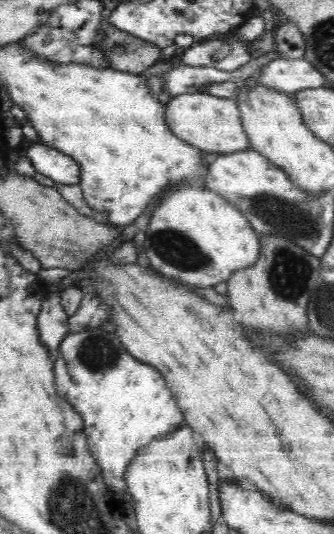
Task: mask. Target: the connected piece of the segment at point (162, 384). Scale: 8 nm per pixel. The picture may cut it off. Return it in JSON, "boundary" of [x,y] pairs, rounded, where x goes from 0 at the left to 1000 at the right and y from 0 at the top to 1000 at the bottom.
{"boundary":[[[329,612],[314,614],[272,614],[243,624],[210,624],[195,631],[192,639],[177,646],[177,657],[171,657],[162,676],[162,704],[165,721],[171,727],[171,736],[177,742],[195,747],[198,755],[219,758],[231,766],[231,773],[246,781],[249,796],[254,796],[254,815],[260,816],[260,828],[266,831],[266,841],[284,856],[284,863],[299,875],[314,908],[341,923],[362,927],[380,921],[380,912],[374,897],[368,897],[368,888],[374,886],[374,875],[386,873],[392,860],[410,850],[410,845],[422,841],[428,833],[455,824],[458,818],[470,818],[473,813],[488,813],[497,809],[512,809],[518,805],[533,805],[539,801],[536,792],[548,788],[551,779],[542,775],[530,753],[518,747],[512,730],[503,727],[503,719],[494,708],[479,700],[479,693],[464,691],[455,684],[434,678],[413,676],[404,669],[374,655],[368,642],[359,639],[347,620],[335,618]]]}

